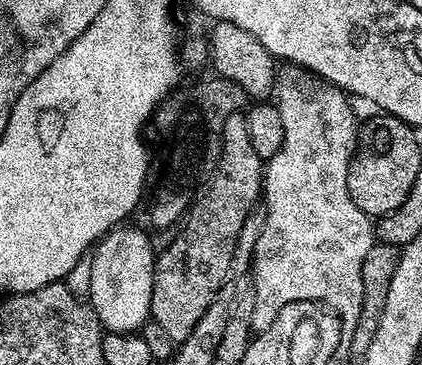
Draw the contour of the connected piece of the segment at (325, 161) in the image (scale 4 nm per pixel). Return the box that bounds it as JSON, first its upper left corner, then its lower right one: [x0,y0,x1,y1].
[251,69,375,331]

